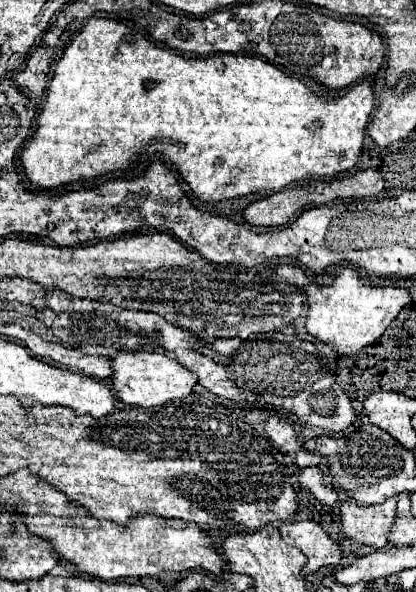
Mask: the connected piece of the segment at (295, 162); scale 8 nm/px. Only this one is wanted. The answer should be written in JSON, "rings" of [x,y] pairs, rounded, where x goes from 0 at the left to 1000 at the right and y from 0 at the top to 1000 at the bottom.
{"rings":[[[216,30],[212,41],[197,47],[197,54],[173,68],[173,74],[154,84],[149,98],[139,101],[139,108],[130,115],[130,132],[120,135],[120,155],[111,162],[111,176],[106,176],[96,203],[91,203],[91,216],[87,216],[77,236],[58,247],[48,267],[53,267],[53,280],[58,280],[72,307],[91,311],[101,321],[130,321],[149,311],[168,311],[192,301],[231,301],[255,291],[308,287],[313,274],[322,275],[322,270],[332,270],[341,264],[341,257],[351,257],[351,260],[385,257],[413,270],[413,277],[428,284],[438,301],[452,307],[452,314],[481,338],[495,338],[495,341],[553,338],[553,334],[611,328],[625,321],[668,324],[683,314],[692,314],[712,304],[726,304],[726,301],[745,301],[745,297],[793,301],[813,291],[846,287],[865,267],[875,220],[889,206],[899,172],[904,172],[899,152],[885,135],[865,135],[865,139],[846,142],[832,159],[793,169],[793,166],[764,162],[736,139],[707,132],[707,128],[692,128],[688,122],[668,118],[663,111],[654,111],[625,98],[567,95],[567,91],[524,91],[524,95],[500,95],[500,98],[442,98],[442,95],[413,91],[409,84],[380,78],[375,71],[356,68],[351,61],[332,57],[322,47],[308,47],[303,41],[293,41],[284,34]]]}

